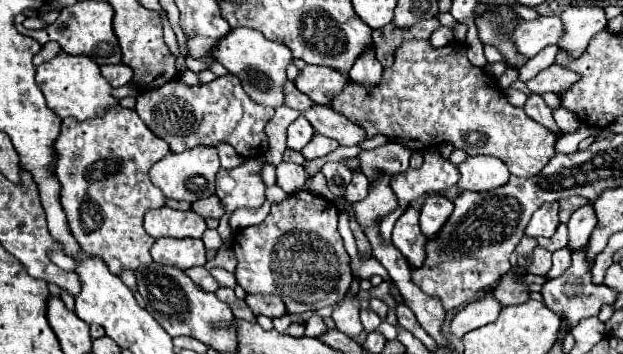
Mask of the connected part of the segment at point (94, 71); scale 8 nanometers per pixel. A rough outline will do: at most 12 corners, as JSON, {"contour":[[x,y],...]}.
{"contour":[[61,51],[35,81],[61,119],[119,105],[99,65]]}

